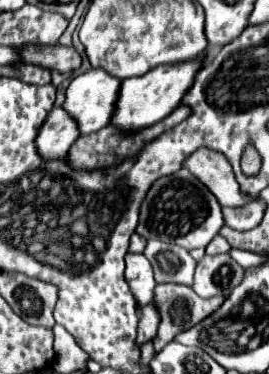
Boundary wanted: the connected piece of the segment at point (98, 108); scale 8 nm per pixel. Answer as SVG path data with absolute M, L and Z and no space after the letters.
M89 69L71 81L63 105L65 111L77 117L83 135L109 125L115 113L119 87L121 79L103 69Z

